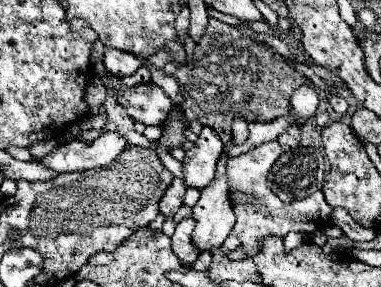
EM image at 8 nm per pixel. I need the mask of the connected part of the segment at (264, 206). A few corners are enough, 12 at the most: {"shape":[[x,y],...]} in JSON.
{"shape":[[279,142],[229,158],[233,236],[249,256],[267,236],[313,234],[333,208],[321,192],[283,202],[267,186]]}

